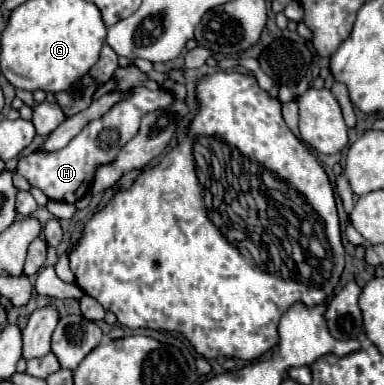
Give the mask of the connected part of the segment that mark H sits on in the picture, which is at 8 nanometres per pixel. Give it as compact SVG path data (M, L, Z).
M135 87L131 99L121 101L113 105L101 119L89 121L85 129L69 141L67 147L53 151L53 153L29 153L19 159L17 173L23 175L33 187L39 187L49 199L53 201L65 201L65 203L77 203L83 195L87 195L93 175L97 167L113 163L119 155L119 151L137 135L141 117L149 111L157 111L163 107L163 103L173 103L173 95L165 91L163 87L151 91L147 87Z

